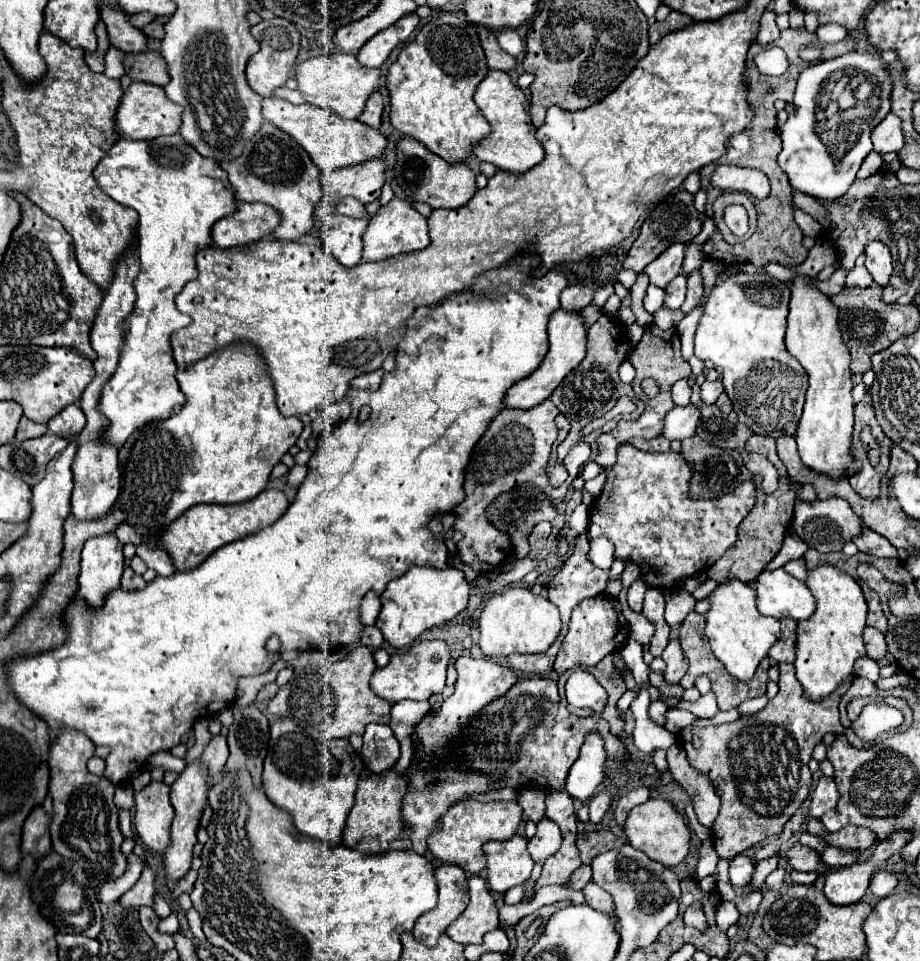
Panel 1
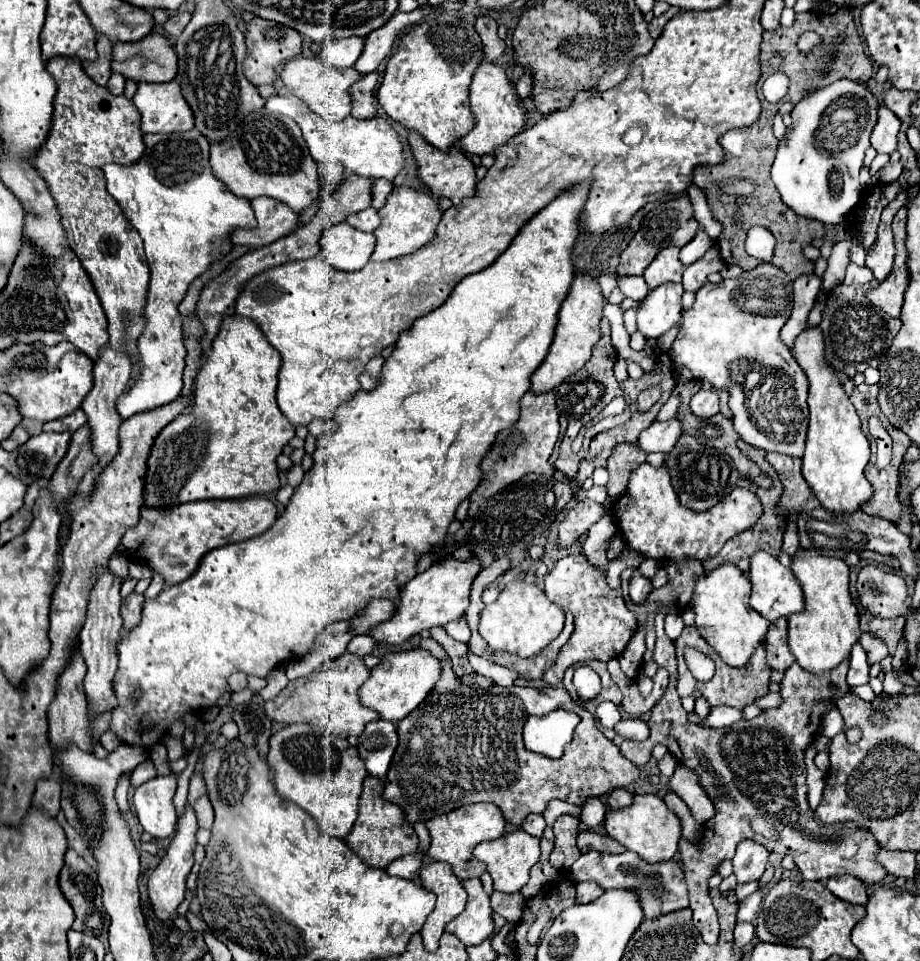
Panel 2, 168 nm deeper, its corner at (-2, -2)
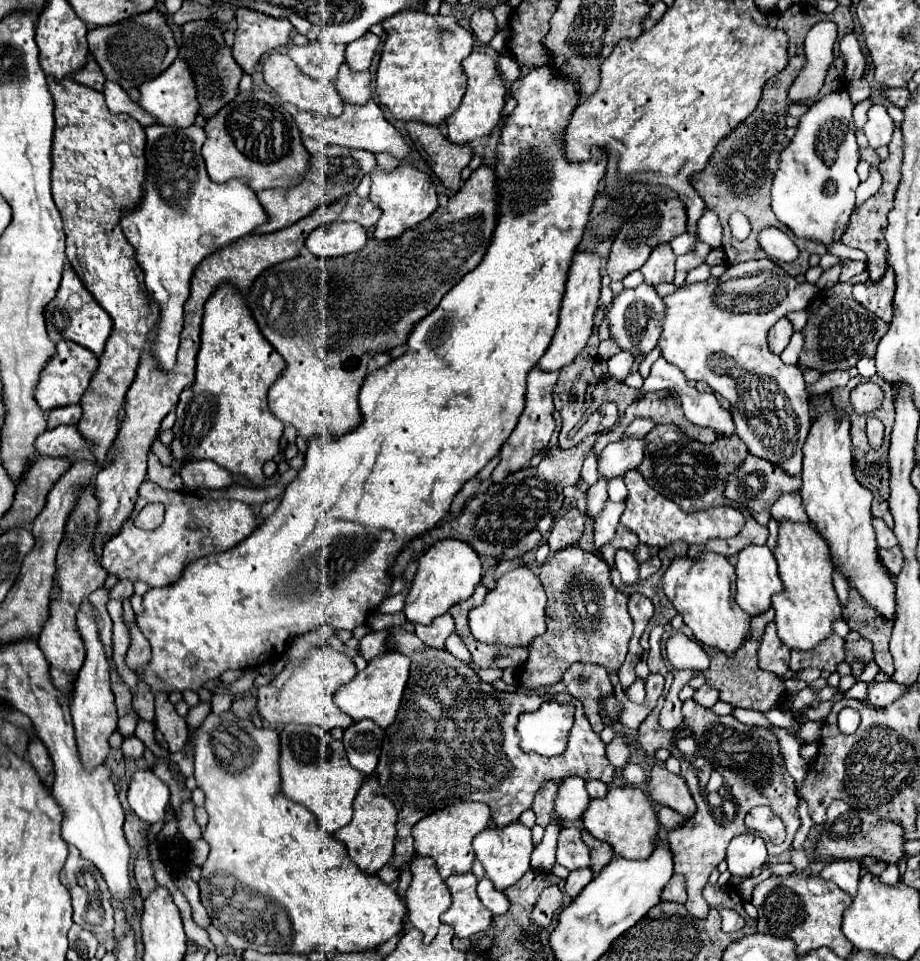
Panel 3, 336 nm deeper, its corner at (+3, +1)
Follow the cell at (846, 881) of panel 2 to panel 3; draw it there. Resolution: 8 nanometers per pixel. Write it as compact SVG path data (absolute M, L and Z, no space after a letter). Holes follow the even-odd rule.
M832 861L820 871L820 877L836 883L842 891L854 897L860 879L860 861Z

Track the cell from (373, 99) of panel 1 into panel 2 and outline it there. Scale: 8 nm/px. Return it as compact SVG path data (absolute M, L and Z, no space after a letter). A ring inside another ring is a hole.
M377 72L365 74L363 80L353 84L353 116L361 120L371 120L377 116L375 108L375 86L377 86Z

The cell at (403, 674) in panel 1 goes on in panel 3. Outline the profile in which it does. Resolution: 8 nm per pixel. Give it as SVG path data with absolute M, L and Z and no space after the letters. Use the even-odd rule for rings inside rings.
M388 651L382 657L370 661L368 667L364 671L360 671L348 685L340 687L338 693L334 695L334 703L346 715L350 715L354 723L358 723L362 719L370 719L378 727L386 729L394 721L396 711L400 707L400 699L402 699L402 693L406 687L408 673L410 673L410 659L400 655L398 651Z

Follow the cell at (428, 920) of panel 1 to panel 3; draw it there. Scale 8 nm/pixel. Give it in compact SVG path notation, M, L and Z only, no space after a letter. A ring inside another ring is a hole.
M416 855L410 863L410 871L412 883L406 891L406 905L412 925L424 933L424 943L428 945L436 937L440 915L448 909L452 899L444 879L438 875L436 865L430 857Z

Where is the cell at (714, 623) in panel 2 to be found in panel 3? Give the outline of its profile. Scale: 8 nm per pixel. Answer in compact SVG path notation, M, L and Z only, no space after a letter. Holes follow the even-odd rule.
M702 553L696 559L676 557L660 579L664 595L684 617L684 623L692 629L696 641L724 653L734 653L744 643L750 627L750 615L742 609L738 611L732 601L732 581L734 565L728 557L720 557L718 553Z

